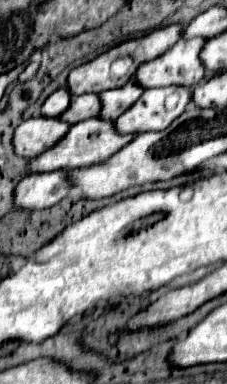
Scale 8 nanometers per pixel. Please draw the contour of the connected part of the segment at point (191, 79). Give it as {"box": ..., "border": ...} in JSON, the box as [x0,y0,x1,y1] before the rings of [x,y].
{"box":[136,38,206,88],"border":[[[204,38],[180,40],[162,56],[142,64],[136,70],[136,80],[142,88],[162,86],[186,86],[190,88],[204,76],[204,64],[200,64],[200,48],[206,44]]]}

